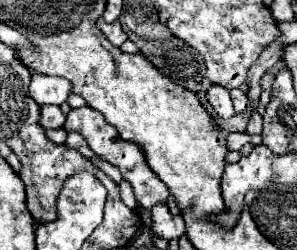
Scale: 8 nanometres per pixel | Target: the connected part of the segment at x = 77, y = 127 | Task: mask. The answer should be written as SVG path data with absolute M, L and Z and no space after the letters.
M82 106L82 108L76 108L76 110L70 110L68 118L66 118L66 124L64 124L64 130L66 132L78 132L86 138L90 150L108 160L110 164L114 164L120 172L122 172L122 178L128 180L132 184L132 190L136 194L136 200L138 200L138 206L142 208L152 208L156 204L166 204L168 202L168 188L160 182L160 178L148 168L146 160L144 160L144 154L142 150L132 144L132 142L124 142L118 138L118 132L114 126L108 126L108 122L104 120L104 116L100 112L96 112L94 108L88 108L88 106Z

